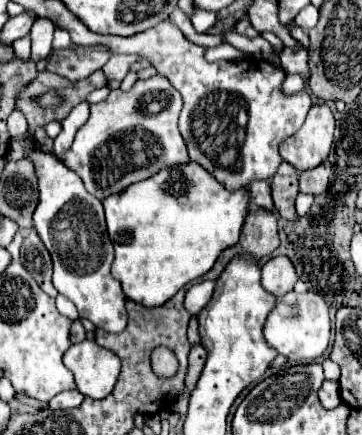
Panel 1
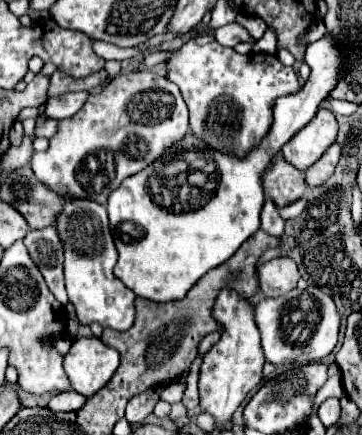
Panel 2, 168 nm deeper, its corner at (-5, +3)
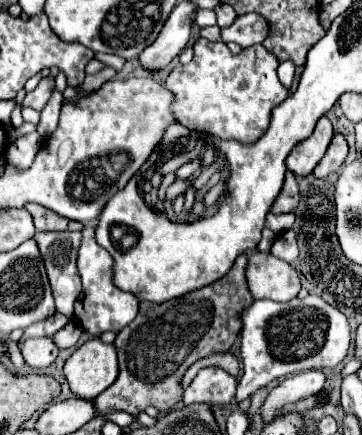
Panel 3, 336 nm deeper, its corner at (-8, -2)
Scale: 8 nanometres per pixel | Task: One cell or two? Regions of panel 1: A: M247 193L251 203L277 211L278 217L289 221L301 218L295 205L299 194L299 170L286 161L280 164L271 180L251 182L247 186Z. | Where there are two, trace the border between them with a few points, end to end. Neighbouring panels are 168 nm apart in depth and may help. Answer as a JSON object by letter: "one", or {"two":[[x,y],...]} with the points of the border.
{"A":{"two":[[270,180],[271,197],[275,210]]}}

